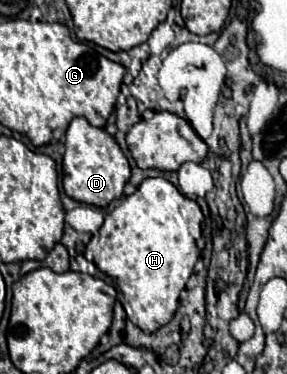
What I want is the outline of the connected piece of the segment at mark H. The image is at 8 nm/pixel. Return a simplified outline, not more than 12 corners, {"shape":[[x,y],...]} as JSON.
{"shape":[[166,178],[108,210],[84,257],[144,332],[172,320],[204,216]]}

